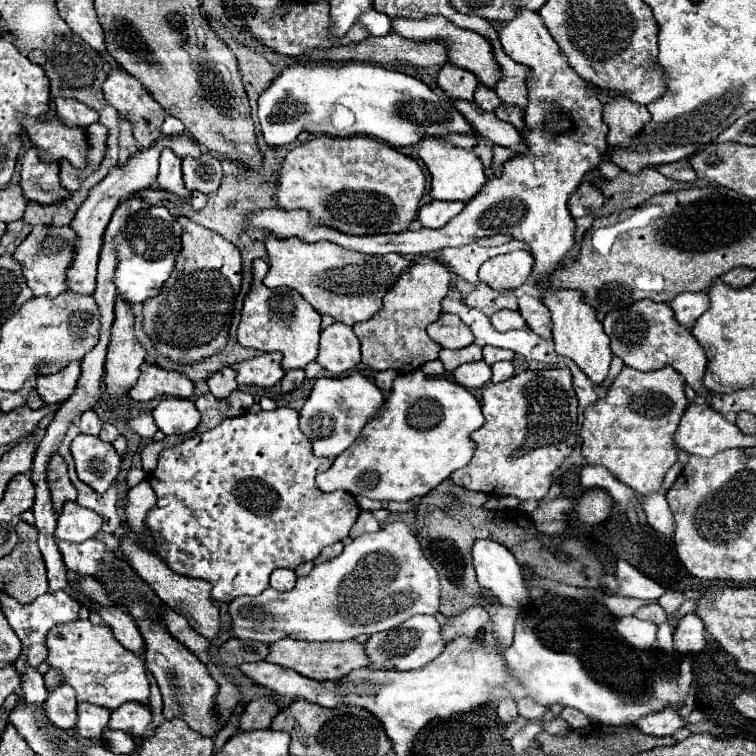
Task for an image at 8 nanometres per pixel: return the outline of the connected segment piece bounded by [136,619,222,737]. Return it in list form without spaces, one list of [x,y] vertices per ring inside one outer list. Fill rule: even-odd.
[[[138,619],[138,629],[146,641],[146,653],[144,653],[144,659],[146,659],[146,667],[148,671],[156,677],[158,681],[158,687],[162,691],[162,697],[164,697],[164,717],[166,719],[174,719],[174,717],[180,717],[188,723],[188,727],[200,735],[206,735],[206,737],[214,737],[220,729],[222,729],[222,721],[218,719],[218,715],[214,713],[214,695],[218,691],[218,685],[216,681],[212,679],[212,675],[208,673],[206,665],[200,663],[200,659],[196,655],[192,655],[178,639],[174,639],[162,625],[160,621],[154,623],[154,619]]]

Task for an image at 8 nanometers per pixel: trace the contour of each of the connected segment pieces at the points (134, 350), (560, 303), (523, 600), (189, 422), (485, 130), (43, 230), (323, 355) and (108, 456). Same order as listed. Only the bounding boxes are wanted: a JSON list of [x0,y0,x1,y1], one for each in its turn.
[[104,295,146,397],[540,287,612,385],[472,539,530,609],[152,397,200,435],[450,99,526,153],[14,225,76,297],[316,323,360,375],[70,435,120,493]]

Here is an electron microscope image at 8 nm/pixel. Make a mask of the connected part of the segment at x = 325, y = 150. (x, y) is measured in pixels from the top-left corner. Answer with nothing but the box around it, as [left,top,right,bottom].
[278,137,426,235]

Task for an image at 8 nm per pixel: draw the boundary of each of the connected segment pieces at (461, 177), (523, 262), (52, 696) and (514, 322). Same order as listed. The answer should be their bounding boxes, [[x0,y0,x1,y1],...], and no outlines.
[[418,139,486,201],[480,251,534,291],[44,683,76,729],[490,309,526,331]]

